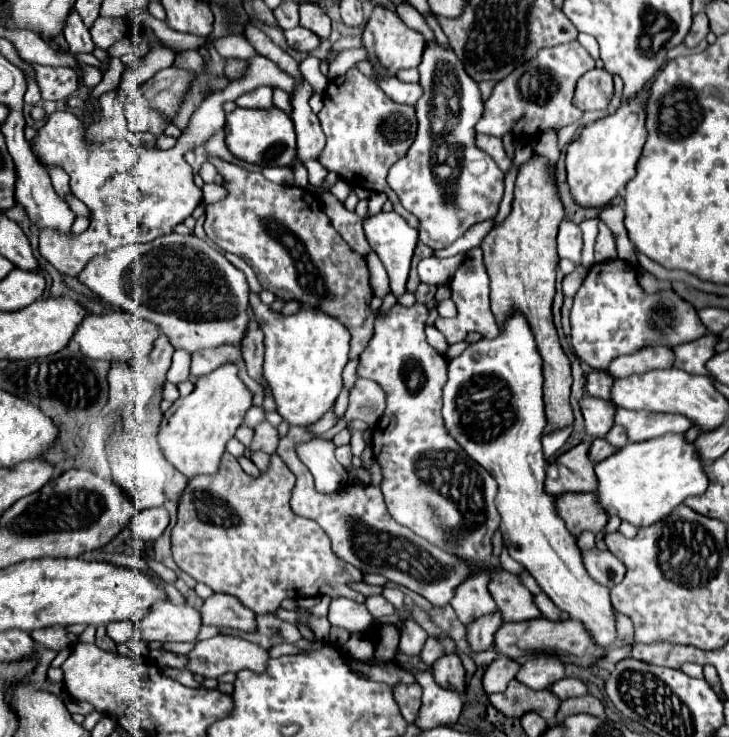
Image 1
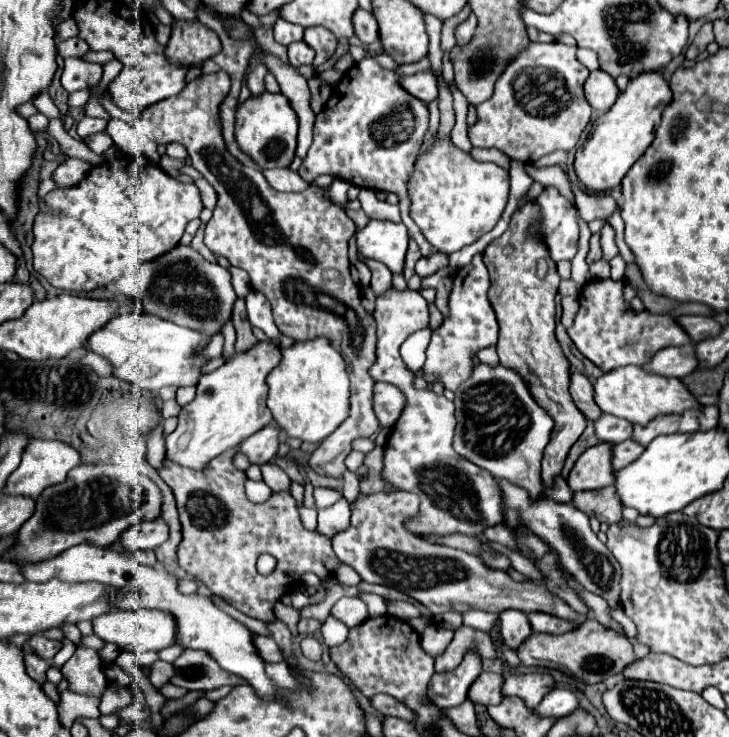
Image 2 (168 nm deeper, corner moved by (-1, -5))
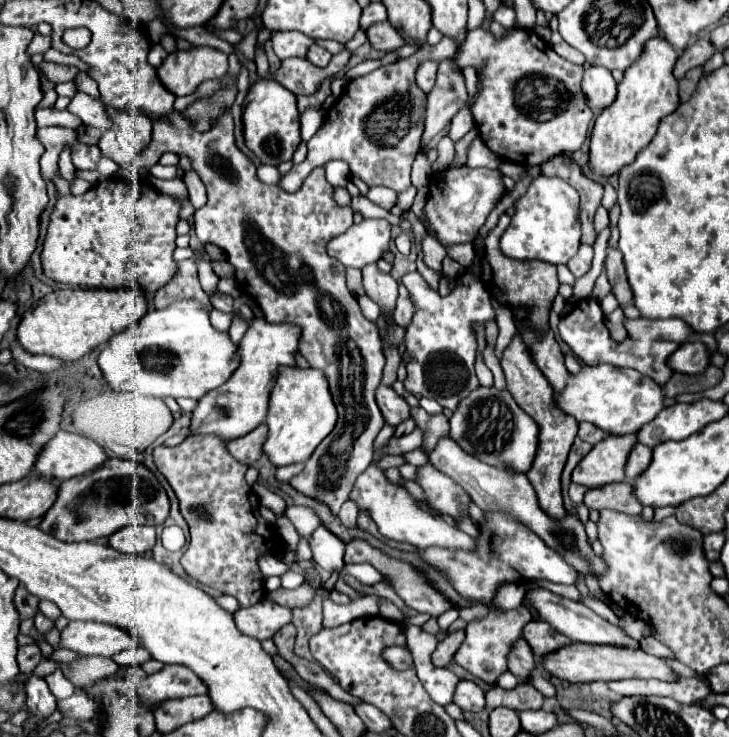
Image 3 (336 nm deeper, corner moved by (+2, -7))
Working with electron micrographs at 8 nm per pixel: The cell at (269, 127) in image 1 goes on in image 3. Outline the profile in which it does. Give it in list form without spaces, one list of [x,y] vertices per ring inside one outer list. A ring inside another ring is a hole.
[[[257,80],[249,88],[245,96],[243,108],[243,124],[245,124],[245,144],[247,148],[261,160],[261,164],[279,166],[293,158],[295,148],[301,142],[299,134],[299,110],[295,102],[295,94],[275,80]]]

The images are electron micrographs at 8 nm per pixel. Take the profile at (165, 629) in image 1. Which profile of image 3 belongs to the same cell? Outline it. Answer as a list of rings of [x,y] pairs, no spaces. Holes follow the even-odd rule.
[[[71,622],[61,632],[61,644],[63,648],[87,656],[115,656],[127,648],[133,648],[137,640],[135,636],[129,636],[129,632],[121,632],[121,628],[113,628],[113,624]]]

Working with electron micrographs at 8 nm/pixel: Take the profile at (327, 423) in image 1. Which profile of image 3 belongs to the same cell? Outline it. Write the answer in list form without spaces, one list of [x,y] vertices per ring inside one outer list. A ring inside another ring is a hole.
[[[296,463],[280,467],[276,472],[276,479],[280,482],[289,482],[291,478],[299,474],[304,468],[304,463]]]

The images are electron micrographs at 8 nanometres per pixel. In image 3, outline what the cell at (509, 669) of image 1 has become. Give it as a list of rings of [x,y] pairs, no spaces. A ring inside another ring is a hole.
[[[461,680],[455,690],[455,704],[463,712],[481,712],[485,710],[485,690],[473,680]]]

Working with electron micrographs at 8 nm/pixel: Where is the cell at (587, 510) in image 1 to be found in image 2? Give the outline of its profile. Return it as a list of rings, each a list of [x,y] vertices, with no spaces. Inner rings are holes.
[[[606,486],[592,492],[576,492],[572,504],[588,516],[596,516],[600,522],[614,524],[622,520],[624,506],[616,494],[616,486]]]

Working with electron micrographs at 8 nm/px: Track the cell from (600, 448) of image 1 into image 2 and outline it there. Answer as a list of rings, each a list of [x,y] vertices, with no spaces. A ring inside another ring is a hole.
[[[624,440],[624,442],[616,444],[614,446],[614,458],[612,458],[614,470],[622,470],[630,462],[634,462],[642,452],[644,452],[644,446],[634,442],[634,440]]]

